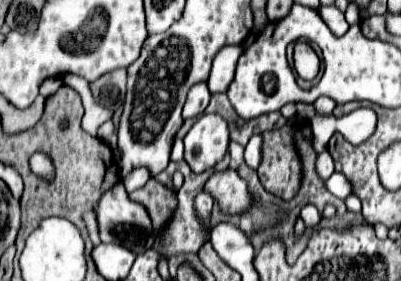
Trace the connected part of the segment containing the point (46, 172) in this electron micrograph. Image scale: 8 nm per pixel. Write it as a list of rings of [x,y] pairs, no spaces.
[[[35,153],[35,155],[31,157],[31,165],[33,165],[33,171],[35,171],[39,177],[43,177],[45,181],[51,181],[51,179],[53,179],[53,163],[51,163],[51,159],[47,159],[47,155]]]

